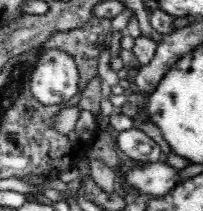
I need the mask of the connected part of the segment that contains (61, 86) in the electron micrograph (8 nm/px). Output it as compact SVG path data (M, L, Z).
M40 49L29 82L36 101L46 106L58 106L70 101L78 92L80 82L77 61L66 51Z

